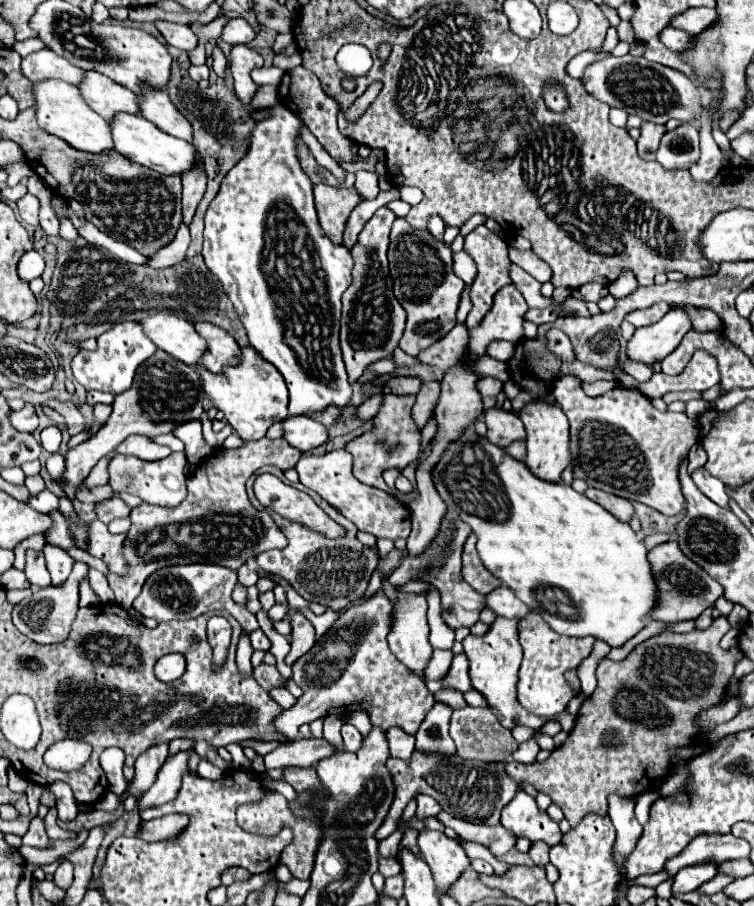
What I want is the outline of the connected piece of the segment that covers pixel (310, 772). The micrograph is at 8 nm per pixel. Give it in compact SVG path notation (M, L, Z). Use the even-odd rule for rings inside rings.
M290 767L286 771L286 781L296 789L296 793L308 791L308 789L316 787L316 769L314 767L308 767L308 769Z

